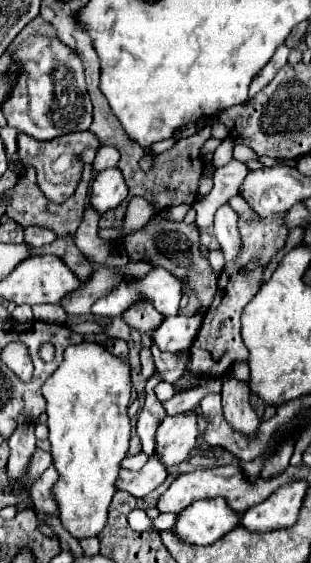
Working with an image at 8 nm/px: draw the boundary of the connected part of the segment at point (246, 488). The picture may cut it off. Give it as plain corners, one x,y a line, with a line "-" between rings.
224,465
224,467
214,467
214,469
196,469
196,471
182,473
182,475
168,487
168,491
160,497
160,501
158,501
156,507
158,507
160,513
168,513
168,511
170,511
170,513
180,513
182,509
186,509
186,505
190,505
190,501
224,497
230,509
234,509
234,511
238,511
238,513
244,513
244,511
250,509
252,505
262,503
262,501
268,497
268,493
274,493
280,485
282,485
282,475
272,477
270,481
258,479
256,483
248,483
246,477
242,477
240,467
234,467
234,465

